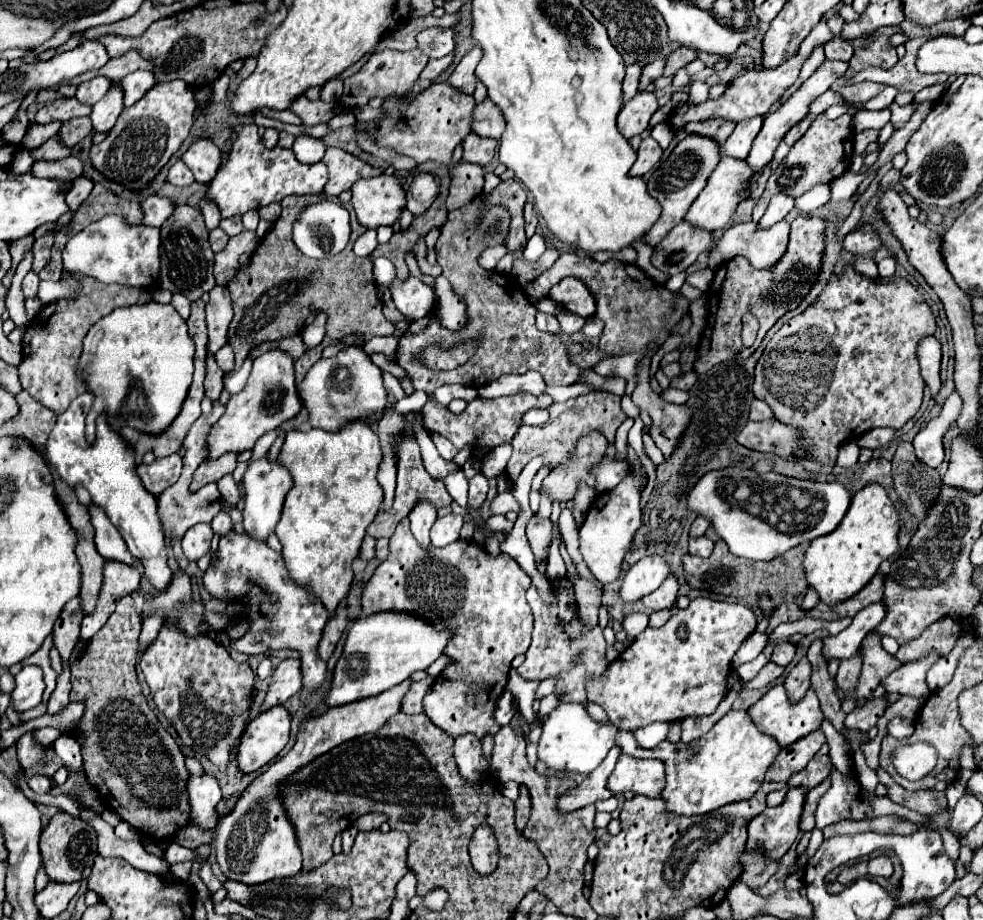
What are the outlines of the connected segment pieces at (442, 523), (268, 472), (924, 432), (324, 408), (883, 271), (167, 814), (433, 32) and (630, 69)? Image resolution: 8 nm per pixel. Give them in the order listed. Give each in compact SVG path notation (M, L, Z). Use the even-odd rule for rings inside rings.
M446 515L442 519L438 519L432 527L432 533L430 533L430 539L432 539L432 545L434 547L444 547L444 545L450 545L454 541L460 539L460 529L464 525L464 519L462 515Z
M266 457L254 461L248 471L244 473L244 487L246 487L246 505L244 505L244 529L250 537L268 541L270 533L276 529L280 515L282 515L282 505L286 493L292 489L292 477L290 473L280 467L278 463L270 463Z
M954 391L942 411L938 413L938 417L934 417L924 429L918 431L918 435L914 437L914 449L916 449L916 455L920 461L924 461L926 465L932 465L932 467L938 467L942 461L944 461L944 435L948 433L948 429L952 427L952 423L958 419L962 411L962 399L960 395Z
M346 345L340 349L338 355L316 361L304 381L298 385L298 391L300 399L310 411L312 427L320 427L326 431L336 431L346 421L364 419L374 411L382 411L388 403L388 395L382 385L382 369L376 367L370 355L366 355L366 351L358 345ZM334 379L344 379L344 383L348 385L344 387L344 383Z
M886 257L878 263L878 271L880 271L880 277L882 279L888 279L894 275L894 269L896 269L896 261L892 257Z
M122 597L118 601L116 611L110 615L108 623L86 643L84 655L72 665L72 693L70 699L80 699L86 703L86 715L80 721L78 729L72 733L76 741L82 745L84 767L90 783L96 787L98 795L104 803L124 817L136 831L146 835L148 839L172 839L182 827L190 823L190 801L188 801L188 779L190 771L186 769L186 757L172 739L172 735L162 727L158 717L148 707L142 697L136 664L138 653L138 637L142 627L142 617L136 613L134 599Z
M430 27L430 29L420 31L416 39L418 39L418 49L432 59L440 59L440 57L444 57L456 49L452 29Z
M632 63L626 67L626 77L624 77L624 101L630 101L636 93L638 93L638 83L640 83L640 75L642 75L642 67L640 63Z

